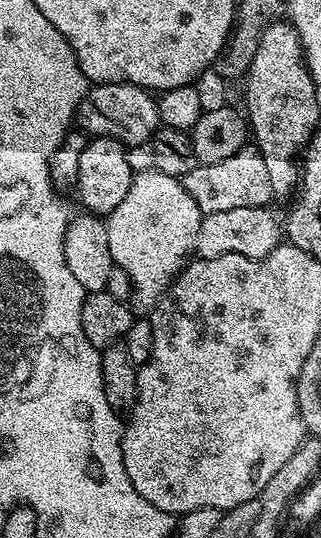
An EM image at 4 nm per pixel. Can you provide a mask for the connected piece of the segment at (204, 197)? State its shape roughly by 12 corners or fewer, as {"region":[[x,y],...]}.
{"region":[[259,147],[181,181],[202,215],[267,206],[273,198]]}

